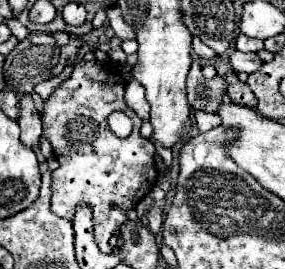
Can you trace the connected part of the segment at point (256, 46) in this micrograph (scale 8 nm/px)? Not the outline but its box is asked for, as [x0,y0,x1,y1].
[237,34,263,52]

